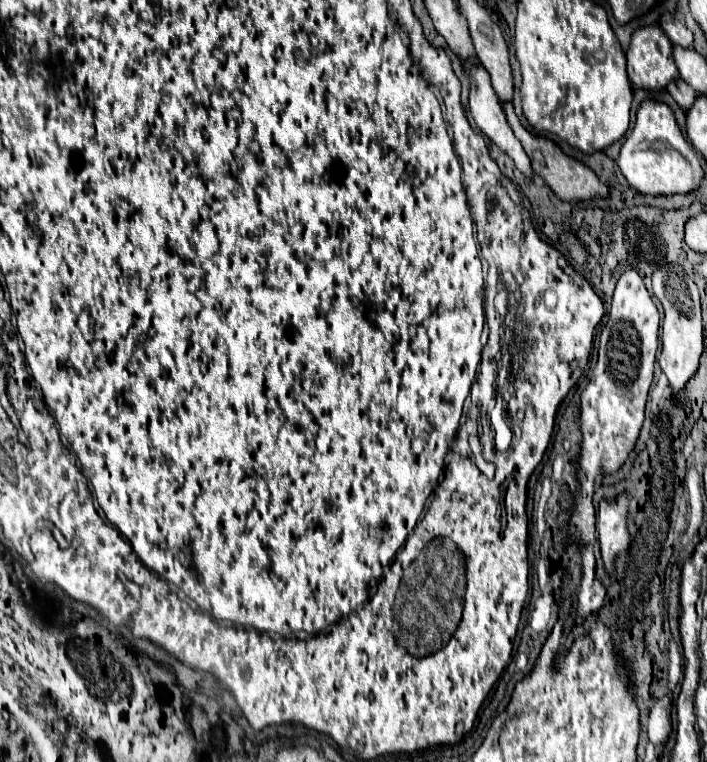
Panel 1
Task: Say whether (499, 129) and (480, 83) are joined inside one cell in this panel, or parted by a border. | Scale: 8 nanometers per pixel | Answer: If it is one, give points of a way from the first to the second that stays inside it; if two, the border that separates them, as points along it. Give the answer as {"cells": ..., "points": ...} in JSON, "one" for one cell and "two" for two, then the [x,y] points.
{"cells":"one","points":[[484,106]]}

